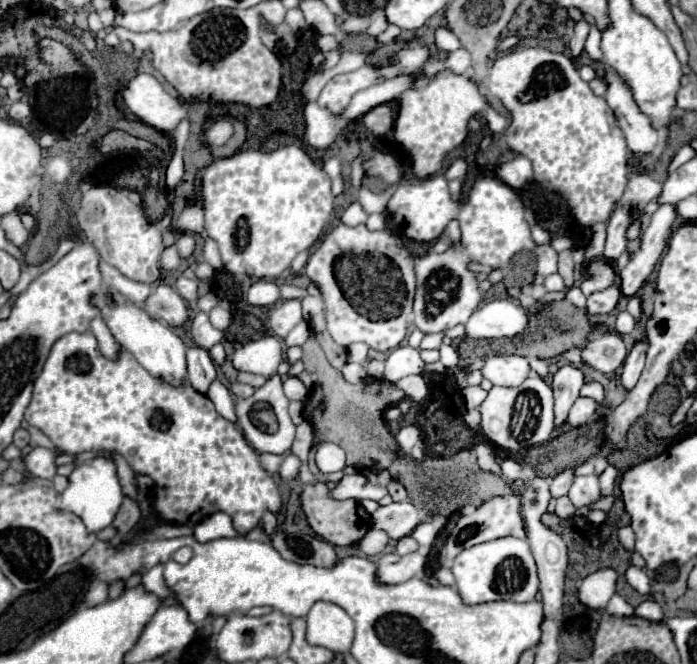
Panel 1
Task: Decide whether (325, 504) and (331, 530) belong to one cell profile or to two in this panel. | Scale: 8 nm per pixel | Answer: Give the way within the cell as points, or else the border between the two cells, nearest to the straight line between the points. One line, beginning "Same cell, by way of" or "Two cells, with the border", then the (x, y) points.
Same cell, by way of (326, 517)

